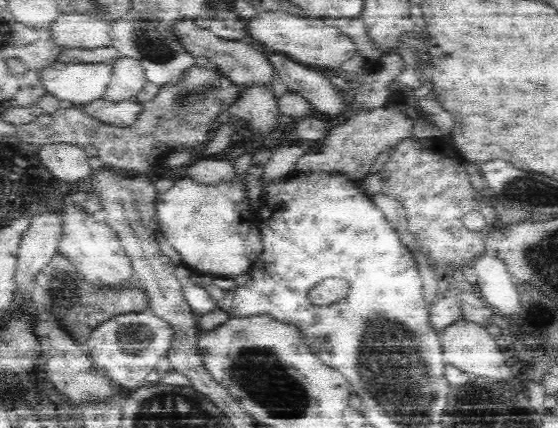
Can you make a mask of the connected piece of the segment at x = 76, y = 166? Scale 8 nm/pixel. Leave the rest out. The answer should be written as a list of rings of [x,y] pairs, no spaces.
[[[46,144],[36,147],[38,162],[52,174],[54,178],[76,182],[89,176],[88,156],[83,148],[73,144]]]

